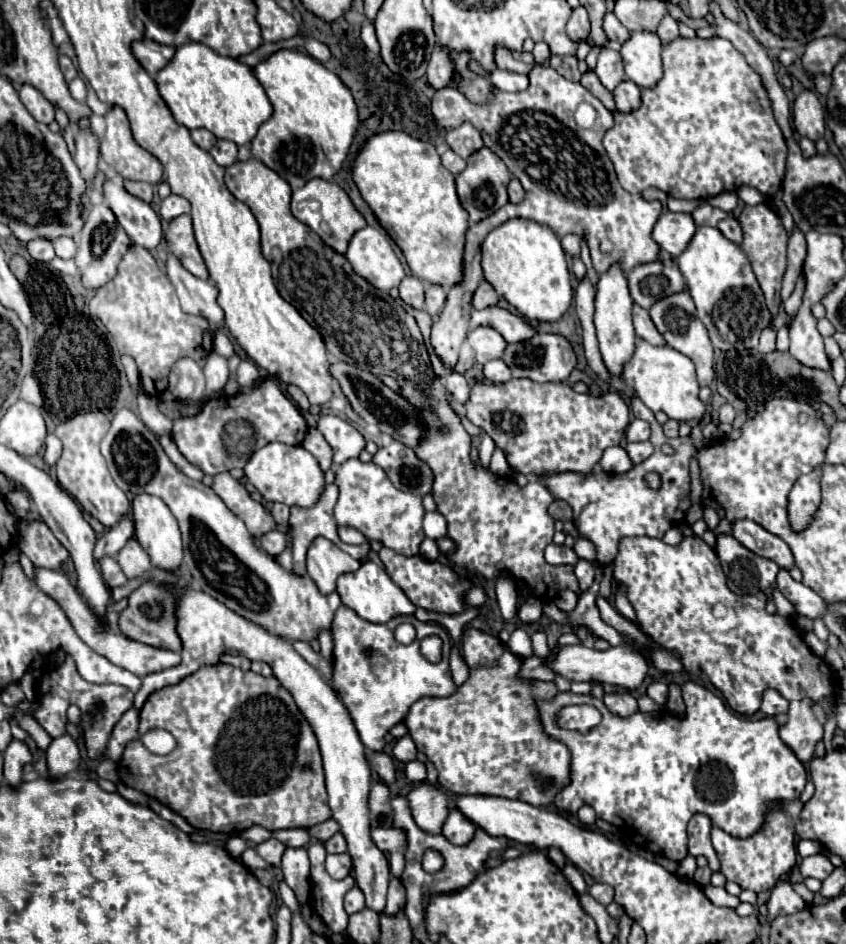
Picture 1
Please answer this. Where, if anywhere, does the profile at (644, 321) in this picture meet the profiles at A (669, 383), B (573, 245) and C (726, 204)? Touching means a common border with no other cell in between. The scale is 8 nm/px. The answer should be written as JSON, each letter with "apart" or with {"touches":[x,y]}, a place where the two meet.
{"A":{"touches":[651,343]},"B":"apart","C":"apart"}

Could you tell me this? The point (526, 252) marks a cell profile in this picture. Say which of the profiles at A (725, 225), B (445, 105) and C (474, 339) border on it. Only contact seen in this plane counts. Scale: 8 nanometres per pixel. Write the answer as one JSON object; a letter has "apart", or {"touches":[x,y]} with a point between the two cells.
{"A":"apart","B":{"touches":[503,223]},"C":"apart"}

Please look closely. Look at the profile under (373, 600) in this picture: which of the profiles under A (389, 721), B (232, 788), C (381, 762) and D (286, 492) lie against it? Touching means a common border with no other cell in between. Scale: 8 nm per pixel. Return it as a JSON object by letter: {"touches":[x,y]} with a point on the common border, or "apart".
{"A":{"touches":[373,621]},"B":"apart","C":"apart","D":"apart"}

